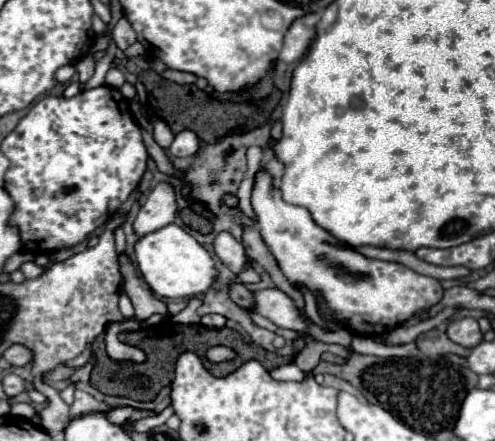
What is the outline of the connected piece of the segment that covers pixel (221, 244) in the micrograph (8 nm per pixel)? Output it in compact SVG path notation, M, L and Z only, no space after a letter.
M227 231L219 233L213 241L213 251L223 261L223 265L227 265L233 273L239 273L243 269L245 249L231 233L227 233Z

